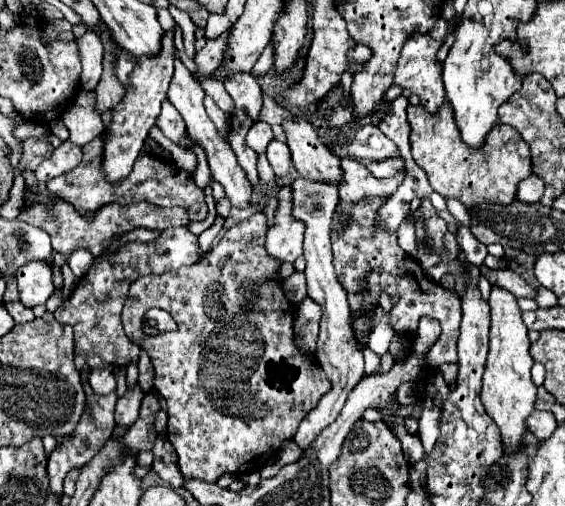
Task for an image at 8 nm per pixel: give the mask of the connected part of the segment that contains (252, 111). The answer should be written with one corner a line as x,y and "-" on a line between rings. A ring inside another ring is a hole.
236,73
232,81
224,81
226,91
234,99
238,109
244,109
254,121
258,121
258,113
262,109
262,91
260,85
252,79
250,73

